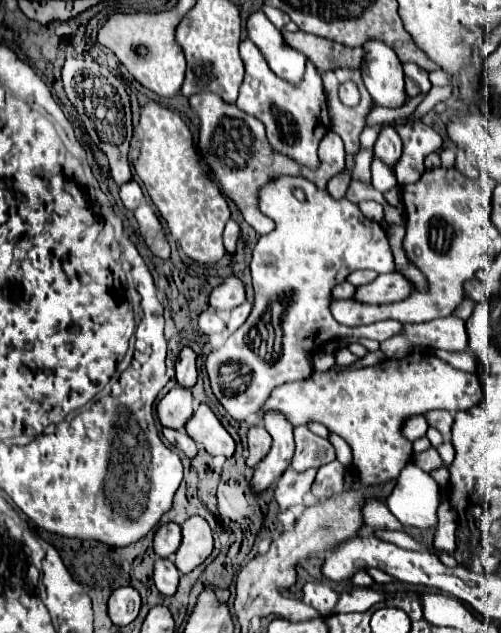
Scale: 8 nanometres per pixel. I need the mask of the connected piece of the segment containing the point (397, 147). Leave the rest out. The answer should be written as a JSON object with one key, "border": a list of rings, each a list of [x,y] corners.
{"border":[[[385,127],[375,143],[375,155],[391,169],[395,169],[399,157],[403,153],[403,143],[399,133],[393,127]]]}

